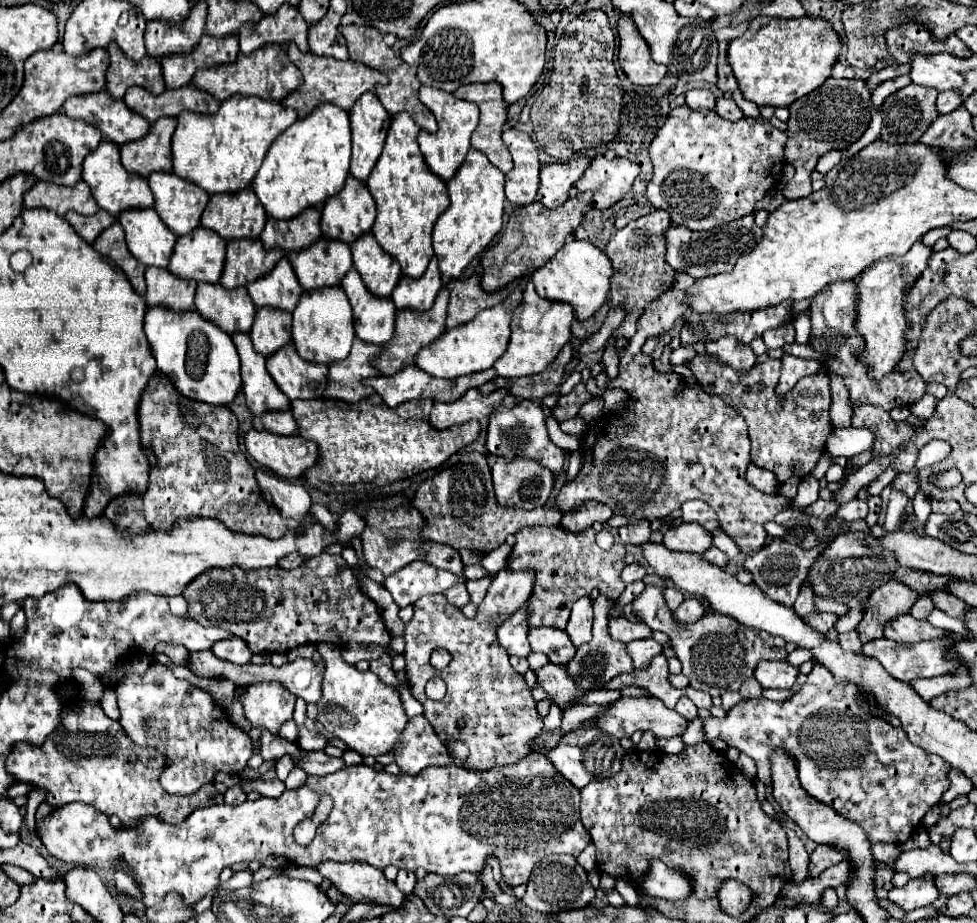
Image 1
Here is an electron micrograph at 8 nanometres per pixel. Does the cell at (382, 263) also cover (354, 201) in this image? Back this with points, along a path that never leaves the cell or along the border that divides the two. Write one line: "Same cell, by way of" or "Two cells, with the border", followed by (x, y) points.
Two cells, with the border (350, 244), (355, 244), (355, 242), (359, 240), (359, 238), (363, 236), (364, 233), (367, 233), (368, 231), (372, 230)

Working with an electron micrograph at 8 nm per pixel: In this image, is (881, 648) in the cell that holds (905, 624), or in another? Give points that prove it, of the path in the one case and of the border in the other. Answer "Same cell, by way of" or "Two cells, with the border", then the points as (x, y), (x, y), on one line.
Two cells, with the border (883, 638), (891, 639), (892, 641), (896, 641), (896, 643), (916, 644), (922, 641), (936, 640), (937, 638), (945, 637)

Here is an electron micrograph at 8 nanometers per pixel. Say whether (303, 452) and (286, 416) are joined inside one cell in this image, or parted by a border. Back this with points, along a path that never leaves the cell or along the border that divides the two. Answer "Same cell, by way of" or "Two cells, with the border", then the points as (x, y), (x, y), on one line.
Two cells, with the border (253, 428), (259, 430), (266, 430), (270, 433), (275, 433), (276, 435), (290, 436), (297, 434)

